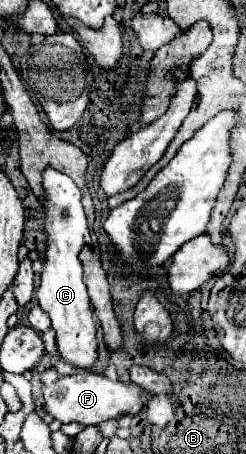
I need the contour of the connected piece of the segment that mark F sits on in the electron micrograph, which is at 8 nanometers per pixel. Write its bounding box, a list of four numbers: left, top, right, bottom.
[44,370,152,426]

